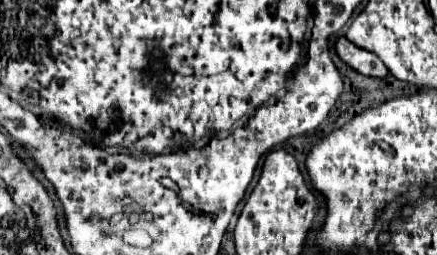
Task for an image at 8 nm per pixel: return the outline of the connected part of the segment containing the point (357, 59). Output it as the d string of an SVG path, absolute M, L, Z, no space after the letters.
M346 37L336 39L336 53L346 65L350 65L352 69L356 69L362 75L370 75L370 77L386 77L388 75L388 69L378 59L378 55L356 47Z

